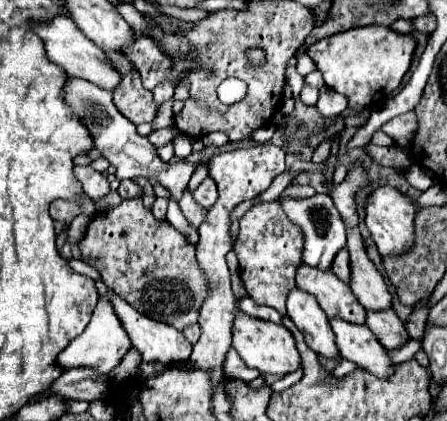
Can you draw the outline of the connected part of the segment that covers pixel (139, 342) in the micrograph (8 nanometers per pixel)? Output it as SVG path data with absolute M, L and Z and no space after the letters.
M95 280L95 288L97 288L97 294L99 298L107 298L111 304L113 304L113 310L119 318L119 322L123 324L129 340L131 340L131 348L135 348L143 362L161 362L161 364L173 364L173 362L185 362L191 354L191 344L185 340L183 332L175 330L173 326L165 326L163 322L155 322L143 314L139 314L133 306L129 306L121 296L117 296L111 288L107 288L103 284L103 280Z

